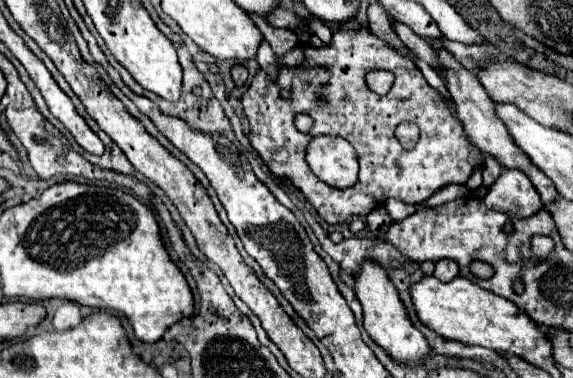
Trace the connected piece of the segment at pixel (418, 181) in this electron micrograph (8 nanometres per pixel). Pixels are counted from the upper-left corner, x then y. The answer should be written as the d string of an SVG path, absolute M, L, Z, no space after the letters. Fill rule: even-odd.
M338 30L328 48L298 44L292 52L278 58L278 64L280 74L276 80L264 70L258 70L242 96L242 106L252 128L250 142L270 172L288 178L328 224L350 222L354 216L366 218L370 210L382 206L388 198L398 198L406 204L422 204L448 184L466 184L472 172L484 166L486 154L464 136L462 124L450 110L446 98L424 80L412 60L388 48L368 30ZM372 70L394 74L388 94L378 96L370 92L364 76ZM280 90L288 90L292 100L286 102ZM298 112L314 120L312 132L302 134L294 128L294 116ZM404 120L418 124L420 152L408 152L396 140L394 130ZM320 134L342 136L356 148L360 174L354 186L346 190L328 188L328 184L318 180L308 168L304 160L306 146L312 136Z

